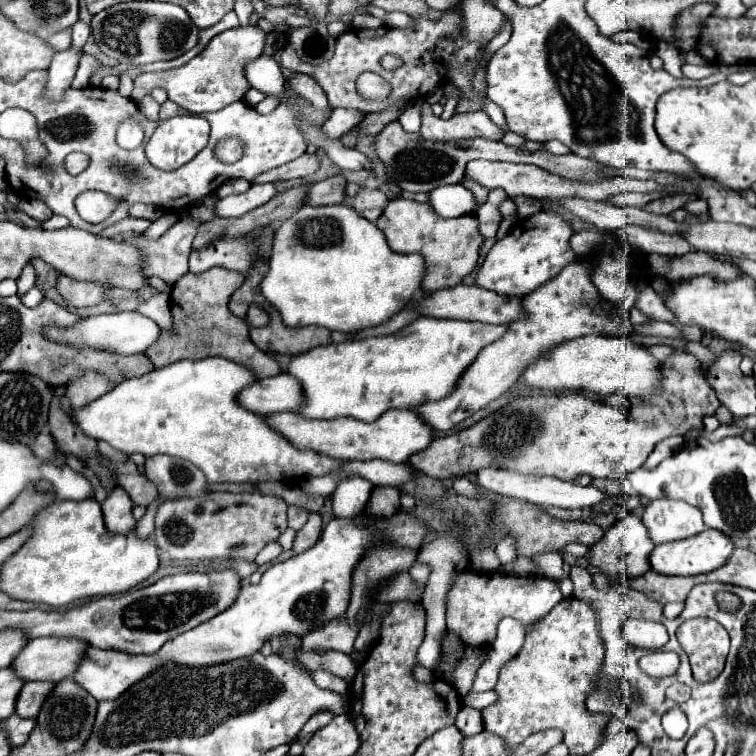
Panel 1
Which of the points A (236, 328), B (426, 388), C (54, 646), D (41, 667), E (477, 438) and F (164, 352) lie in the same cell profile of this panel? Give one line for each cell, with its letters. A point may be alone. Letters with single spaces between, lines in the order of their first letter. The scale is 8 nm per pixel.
A F
B
C D
E

